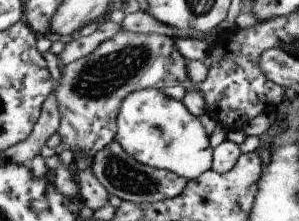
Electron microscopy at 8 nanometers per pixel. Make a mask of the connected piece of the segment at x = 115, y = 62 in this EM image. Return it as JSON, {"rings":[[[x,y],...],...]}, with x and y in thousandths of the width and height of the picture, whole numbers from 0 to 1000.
{"rings":[[[395,145],[381,167],[371,167],[365,181],[344,186],[328,213],[318,222],[314,235],[298,240],[291,253],[268,262],[264,271],[244,276],[227,294],[217,294],[207,312],[207,357],[201,357],[201,376],[187,371],[184,412],[181,421],[191,430],[197,457],[197,507],[204,529],[201,575],[191,584],[191,602],[207,620],[207,643],[221,652],[221,665],[231,665],[241,692],[251,692],[251,679],[274,679],[288,701],[314,710],[334,674],[348,674],[355,656],[368,643],[385,638],[385,611],[391,606],[391,520],[401,502],[401,480],[415,457],[415,443],[438,425],[441,416],[478,407],[488,398],[515,398],[545,407],[552,394],[582,394],[609,389],[622,416],[642,407],[639,362],[629,344],[622,303],[615,303],[615,258],[602,249],[592,204],[589,204],[589,172],[575,163],[559,163],[548,154],[532,149],[498,149],[498,154],[458,154],[448,145]]]}

